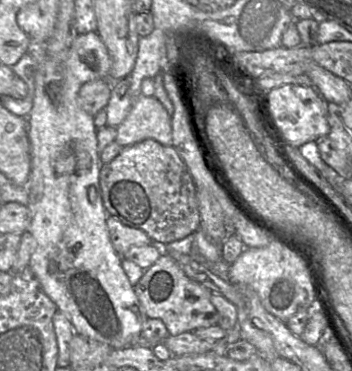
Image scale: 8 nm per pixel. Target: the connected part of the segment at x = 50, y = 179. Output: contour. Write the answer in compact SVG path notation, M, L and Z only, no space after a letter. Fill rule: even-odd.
M97 31L79 34L66 54L51 56L46 43L30 42L29 53L37 64L32 109L26 118L30 142L31 174L27 183L28 207L32 221L28 231L36 241L29 268L39 280L45 294L64 313L75 334L109 345L113 350L126 347L148 347L142 337L142 327L148 318L122 267L122 258L110 240L106 224L106 211L99 184L103 163L97 150L97 128L94 117L79 105L78 92L81 86L95 79L106 79L112 66L108 50ZM54 84L59 88L55 91Z

